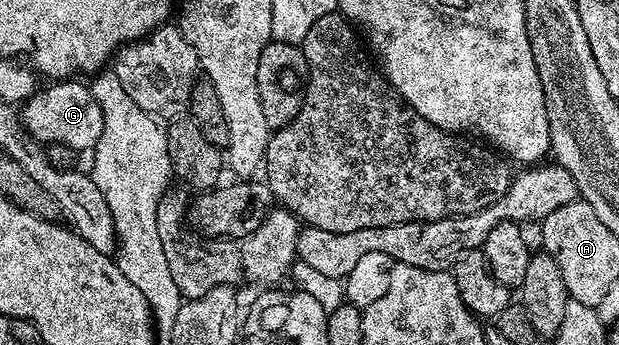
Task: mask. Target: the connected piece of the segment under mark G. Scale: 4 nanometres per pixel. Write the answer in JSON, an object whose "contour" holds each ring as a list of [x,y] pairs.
{"contour":[[[61,79],[37,92],[20,106],[19,116],[26,133],[42,146],[66,145],[78,151],[92,151],[103,135],[103,111],[89,90],[88,84],[80,85],[77,79]]]}

